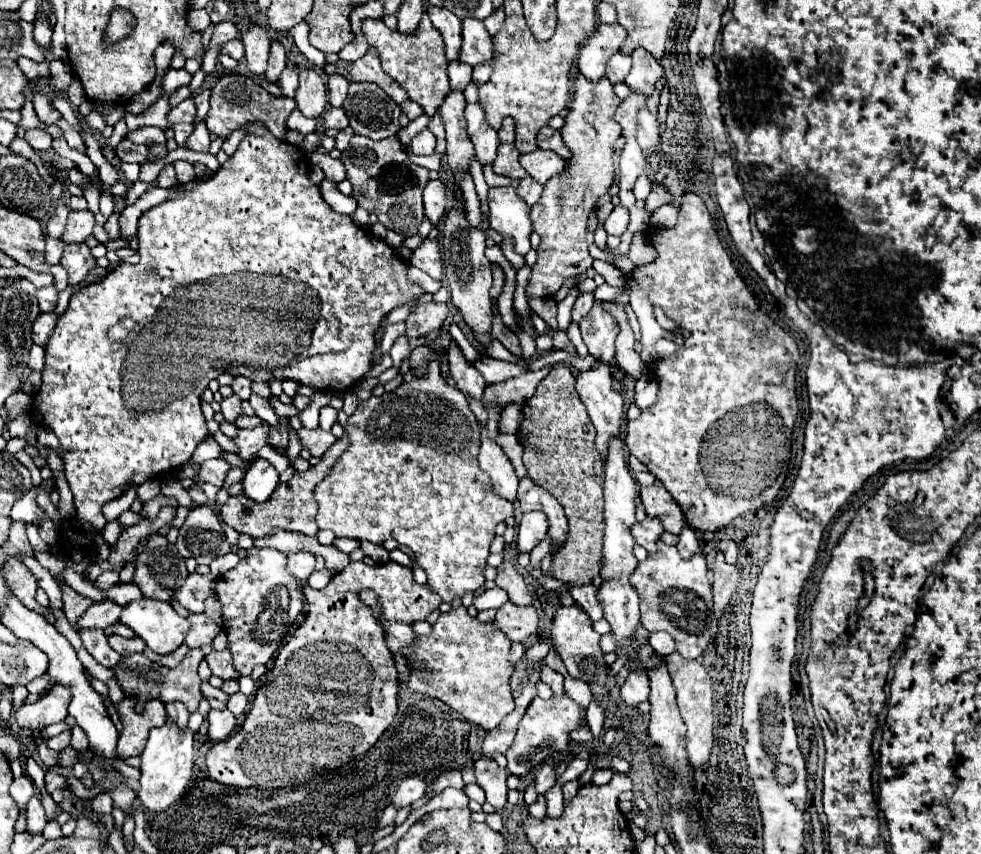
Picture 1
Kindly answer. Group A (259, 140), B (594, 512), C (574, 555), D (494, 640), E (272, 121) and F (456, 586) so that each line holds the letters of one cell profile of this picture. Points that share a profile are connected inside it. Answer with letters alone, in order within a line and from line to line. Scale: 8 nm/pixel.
A
B C
D
E
F

